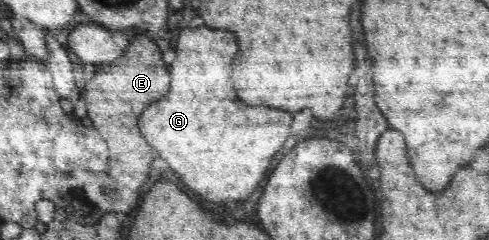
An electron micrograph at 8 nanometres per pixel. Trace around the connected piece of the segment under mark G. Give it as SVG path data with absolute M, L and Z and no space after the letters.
M212 29L181 30L176 61L172 65L172 83L166 97L144 109L137 120L137 126L144 139L160 153L160 157L170 165L178 179L196 193L202 201L224 203L228 199L240 201L254 193L254 189L266 177L272 157L284 147L292 115L272 107L248 107L236 99L236 85L232 83L232 61L236 55L236 39L226 31Z

